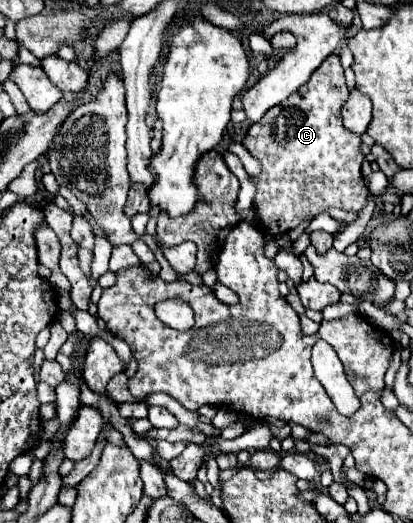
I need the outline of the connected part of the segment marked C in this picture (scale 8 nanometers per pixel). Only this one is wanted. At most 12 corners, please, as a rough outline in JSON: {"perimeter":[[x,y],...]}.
{"perimeter":[[331,55],[249,127],[257,219],[287,233],[365,209]]}

